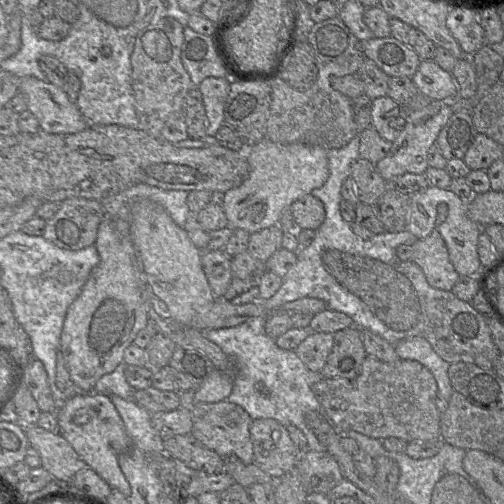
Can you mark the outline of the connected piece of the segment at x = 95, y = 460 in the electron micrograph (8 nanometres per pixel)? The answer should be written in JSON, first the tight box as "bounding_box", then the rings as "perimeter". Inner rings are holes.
{"bounding_box":[55,392,131,498],"perimeter":[[[97,392],[72,396],[63,404],[59,404],[55,415],[59,432],[73,447],[80,459],[111,488],[117,489],[128,498],[131,488],[118,464],[118,455],[131,448],[131,440],[110,396]]]}

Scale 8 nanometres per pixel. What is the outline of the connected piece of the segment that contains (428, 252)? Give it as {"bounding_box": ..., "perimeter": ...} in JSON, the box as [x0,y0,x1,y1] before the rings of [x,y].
{"bounding_box":[412,231,460,291],"perimeter":[[[438,231],[412,244],[412,261],[421,268],[428,283],[437,289],[451,291],[460,277]]]}

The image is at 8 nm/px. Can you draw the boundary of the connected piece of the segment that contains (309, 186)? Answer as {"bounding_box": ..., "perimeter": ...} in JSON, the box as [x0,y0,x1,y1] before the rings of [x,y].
{"bounding_box":[222,138,329,234],"perimeter":[[[264,138],[248,148],[245,155],[249,165],[248,176],[240,186],[224,193],[222,208],[228,219],[228,227],[245,230],[249,234],[277,225],[282,213],[293,202],[322,187],[329,176],[327,150],[319,146],[280,144]]]}

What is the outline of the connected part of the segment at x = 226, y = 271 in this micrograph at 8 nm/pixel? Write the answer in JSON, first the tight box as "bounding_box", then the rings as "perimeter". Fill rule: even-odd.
{"bounding_box":[201,250,231,299],"perimeter":[[[223,250],[202,251],[201,265],[215,299],[223,297],[231,282],[230,260]]]}

